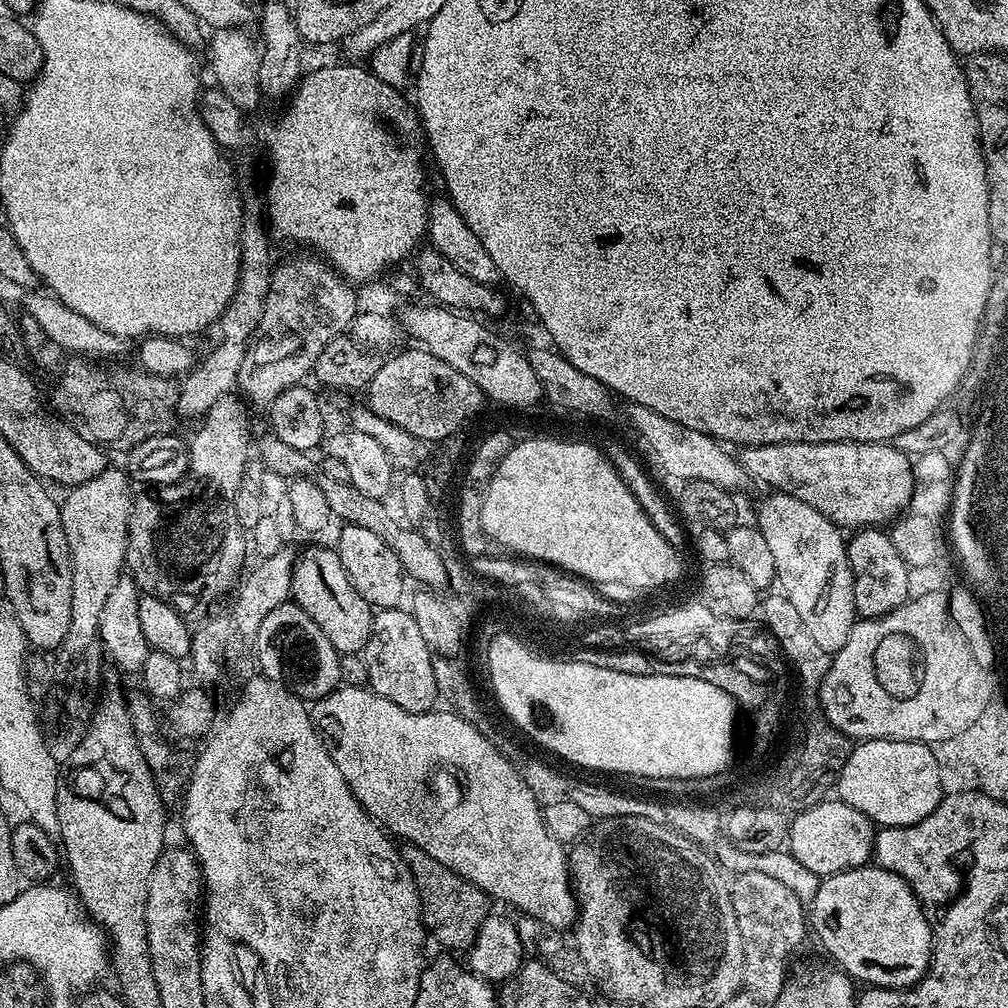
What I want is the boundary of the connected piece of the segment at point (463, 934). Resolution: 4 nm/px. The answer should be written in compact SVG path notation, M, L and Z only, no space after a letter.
M405 843L400 848L400 857L406 862L406 866L410 870L410 874L414 878L414 886L418 890L418 902L420 903L420 917L424 923L427 935L432 936L438 943L444 947L444 950L452 950L448 948L467 949L471 945L472 937L482 926L482 922L490 915L490 897L476 884L471 884L466 878L459 876L452 868L442 866L442 862L430 858L430 854L426 854L426 850L422 850L418 846Z

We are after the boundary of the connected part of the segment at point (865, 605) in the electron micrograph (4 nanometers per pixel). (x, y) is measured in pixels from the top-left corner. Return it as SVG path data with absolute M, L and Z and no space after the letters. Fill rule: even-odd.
M875 527L856 530L847 541L848 561L854 577L854 602L857 617L877 620L890 614L895 608L901 608L909 599L908 575L910 569L902 554L894 546L887 531Z

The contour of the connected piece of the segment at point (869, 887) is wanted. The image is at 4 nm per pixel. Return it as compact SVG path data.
M865 866L825 876L810 903L810 909L811 931L812 928L816 931L821 946L853 981L860 983L861 980L864 986L906 988L927 974L932 961L932 927L914 890L898 874L879 866Z

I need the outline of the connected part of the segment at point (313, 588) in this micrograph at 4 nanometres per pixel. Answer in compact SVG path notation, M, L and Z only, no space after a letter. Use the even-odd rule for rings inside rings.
M335 547L316 548L313 552L308 552L305 556L301 555L297 559L292 565L291 599L302 610L306 610L310 618L314 618L318 630L322 630L322 634L330 638L330 646L334 646L337 652L363 653L371 636L374 609L366 602L366 598L362 598L362 594L358 594L358 590L354 590L354 582L350 582L350 574L346 574L346 566L342 566L342 558L337 554Z

